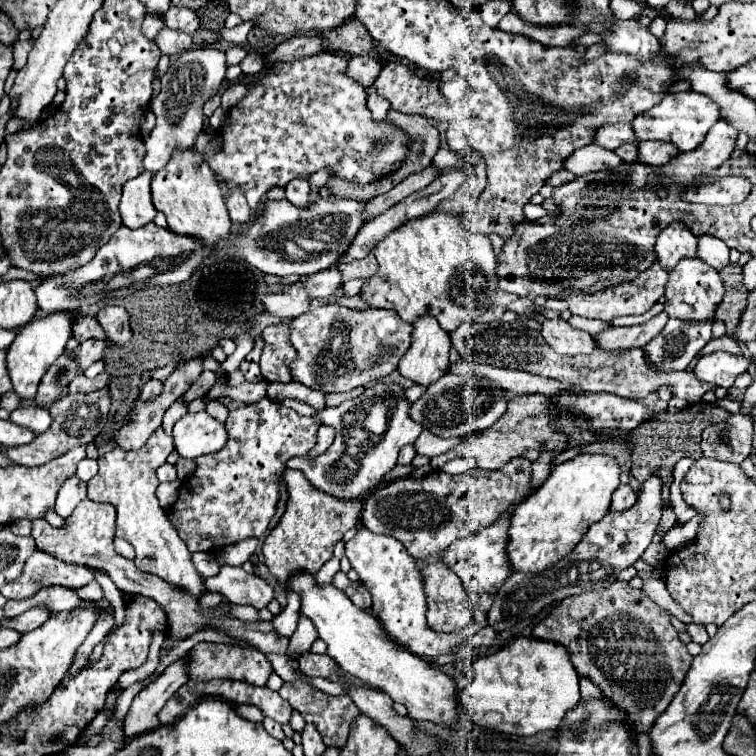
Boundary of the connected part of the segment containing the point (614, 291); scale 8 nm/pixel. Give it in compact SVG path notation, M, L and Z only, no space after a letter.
M654 262L648 270L640 272L638 278L634 278L632 282L626 284L618 284L618 286L608 286L604 290L592 292L592 294L584 294L584 292L576 292L574 288L564 288L564 292L560 294L560 300L568 306L568 310L572 314L584 316L584 318L598 318L598 320L614 320L618 316L630 316L630 312L648 312L658 298L664 294L664 286L668 282L668 270L660 266L660 262Z

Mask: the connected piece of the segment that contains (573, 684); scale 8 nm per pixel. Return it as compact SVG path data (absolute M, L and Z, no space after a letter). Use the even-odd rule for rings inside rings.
M516 636L492 656L478 656L466 672L470 682L460 692L460 702L472 722L498 732L530 736L544 730L556 730L566 710L578 704L578 674L570 652L562 644Z

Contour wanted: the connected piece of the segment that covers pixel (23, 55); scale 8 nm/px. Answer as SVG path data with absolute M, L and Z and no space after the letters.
M16 42L14 44L14 70L20 70L24 64L26 64L26 58L28 58L28 52L32 48L32 42Z

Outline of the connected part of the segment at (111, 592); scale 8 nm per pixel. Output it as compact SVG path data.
M96 570L94 579L101 586L104 597L112 604L114 608L115 623L112 628L122 625L125 620L125 603L122 599L122 592L103 571Z

